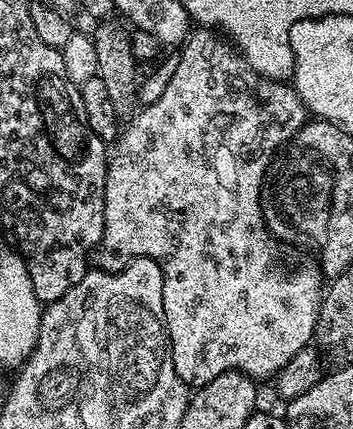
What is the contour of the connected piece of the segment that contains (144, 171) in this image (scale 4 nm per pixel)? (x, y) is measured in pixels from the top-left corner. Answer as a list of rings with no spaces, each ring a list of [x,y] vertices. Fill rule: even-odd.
[[[196,29],[189,34],[179,48],[180,60],[172,71],[172,76],[164,83],[160,96],[149,107],[141,106],[131,119],[128,127],[119,132],[114,144],[114,154],[108,161],[106,173],[106,189],[104,190],[104,236],[100,238],[98,263],[101,271],[120,271],[125,265],[139,257],[153,259],[162,269],[162,305],[164,306],[164,324],[168,330],[168,342],[172,344],[172,360],[178,377],[192,389],[204,387],[214,377],[227,371],[240,371],[254,380],[271,380],[297,355],[303,347],[313,342],[316,334],[316,322],[320,316],[320,300],[326,290],[322,272],[315,263],[291,265],[284,261],[288,255],[287,246],[269,231],[261,210],[261,192],[266,183],[266,174],[271,166],[272,158],[283,148],[298,129],[302,129],[310,112],[301,101],[292,85],[284,81],[268,79],[257,71],[249,69],[234,50],[227,38],[221,37],[212,29]]]

